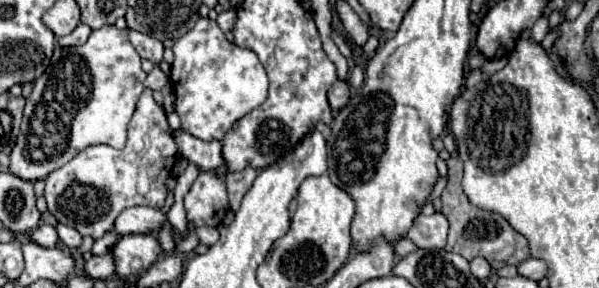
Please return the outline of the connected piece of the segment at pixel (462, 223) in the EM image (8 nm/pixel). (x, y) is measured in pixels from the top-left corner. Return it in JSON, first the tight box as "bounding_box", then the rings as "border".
{"bounding_box":[441,157,517,265],"border":[[[449,157],[447,161],[447,187],[441,193],[441,203],[443,203],[443,215],[449,221],[449,241],[447,241],[447,251],[463,255],[467,261],[475,257],[485,257],[491,265],[501,265],[505,263],[517,247],[517,231],[501,217],[499,213],[493,211],[483,211],[475,205],[469,203],[467,195],[461,189],[461,179],[463,179],[463,165],[459,157]]]}

